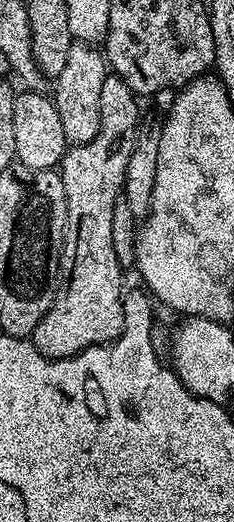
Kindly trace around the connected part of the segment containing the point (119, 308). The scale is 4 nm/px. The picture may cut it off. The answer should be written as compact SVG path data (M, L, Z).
M109 73L106 80L103 81L103 89L100 90L99 102L99 129L98 135L90 143L79 143L70 146L66 150L65 155L61 158L59 164L59 174L63 181L63 189L67 197L67 221L65 222L65 240L61 246L61 273L59 276L59 286L57 288L57 295L53 298L51 309L43 317L43 321L39 321L39 325L35 325L31 342L37 348L40 355L45 355L49 359L69 359L72 355L78 355L79 352L85 351L89 347L98 347L104 343L113 343L121 336L121 331L125 327L125 301L123 298L123 290L121 291L121 274L123 268L121 262L115 257L115 245L111 245L111 213L115 209L115 201L122 198L123 188L125 186L125 174L127 173L127 161L131 161L131 149L137 140L137 129L142 122L143 114L137 108L139 103L139 96L133 92L127 85L127 81L123 81L118 75Z

